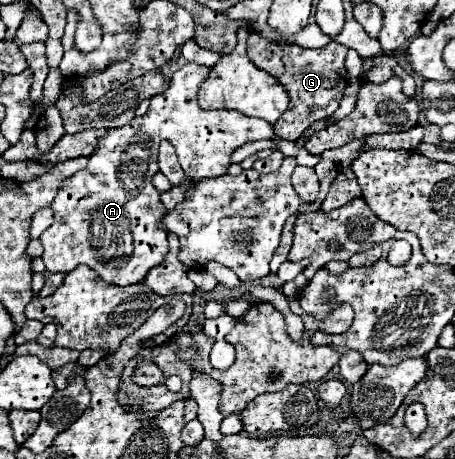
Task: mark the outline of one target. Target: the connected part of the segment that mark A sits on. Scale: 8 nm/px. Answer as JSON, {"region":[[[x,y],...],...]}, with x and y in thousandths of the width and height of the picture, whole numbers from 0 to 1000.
{"region":[[[409,137],[400,150],[391,150],[374,176],[369,198],[356,207],[343,207],[330,216],[330,237],[316,255],[295,255],[281,272],[264,281],[237,281],[229,298],[220,298],[207,333],[198,338],[193,364],[163,377],[158,386],[141,390],[132,399],[132,412],[114,438],[119,455],[119,486],[92,508],[88,525],[97,534],[97,577],[110,595],[154,595],[171,577],[193,577],[207,586],[229,612],[264,625],[299,621],[308,617],[325,586],[347,582],[365,551],[369,551],[369,503],[356,490],[360,468],[369,455],[352,438],[352,416],[334,403],[334,386],[347,377],[347,316],[360,303],[382,307],[396,359],[404,377],[422,390],[444,386],[479,386],[492,381],[505,364],[505,338],[514,325],[523,325],[536,312],[567,307],[567,303],[593,303],[602,294],[598,277],[585,264],[536,255],[519,242],[448,242],[440,237],[431,207],[440,198],[440,185],[453,176],[462,150]]]}

